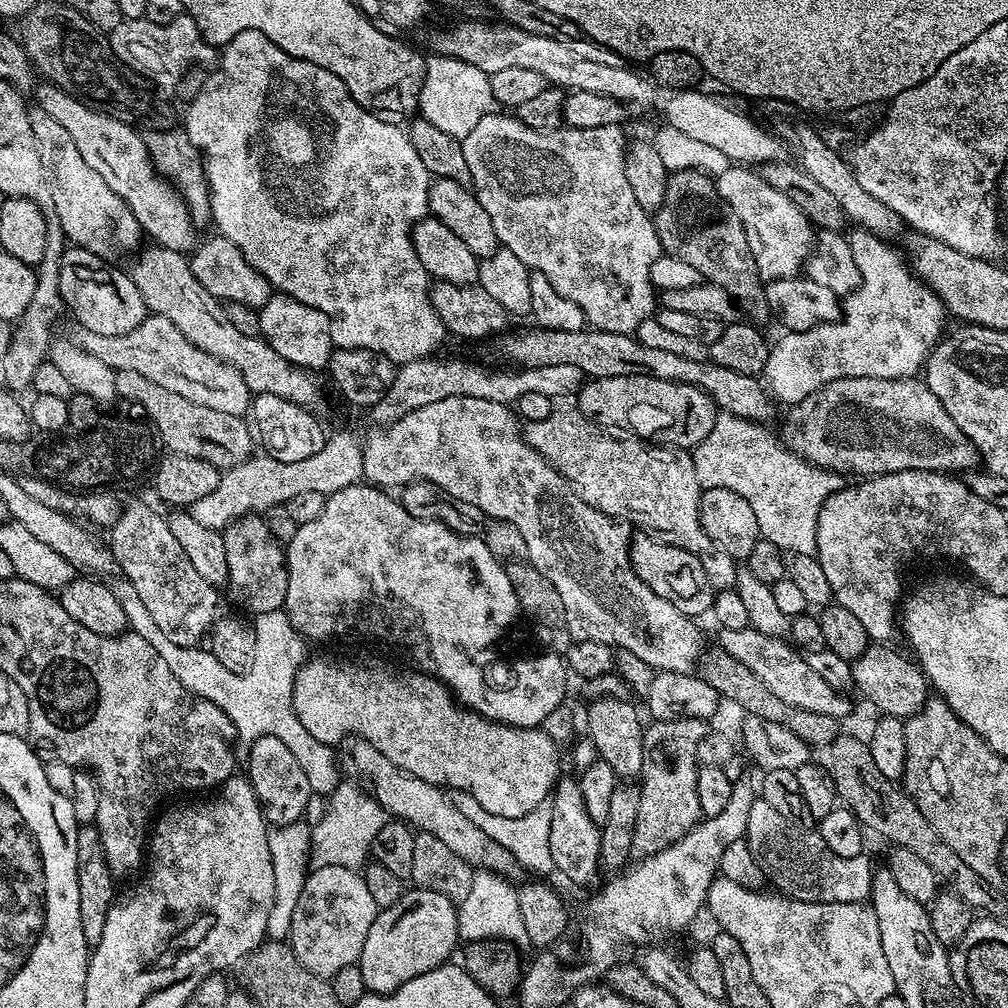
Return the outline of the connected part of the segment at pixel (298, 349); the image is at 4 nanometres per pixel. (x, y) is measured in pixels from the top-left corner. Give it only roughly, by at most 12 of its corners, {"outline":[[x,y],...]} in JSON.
{"outline":[[274,294],[260,336],[295,368],[327,369],[330,318]]}

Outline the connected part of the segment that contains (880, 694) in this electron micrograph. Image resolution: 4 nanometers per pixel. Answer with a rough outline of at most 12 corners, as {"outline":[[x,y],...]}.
{"outline":[[869,646],[852,682],[877,713],[907,718],[930,685],[907,655]]}

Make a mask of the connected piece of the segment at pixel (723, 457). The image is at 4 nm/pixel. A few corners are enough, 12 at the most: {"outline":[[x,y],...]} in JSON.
{"outline":[[749,421],[691,449],[701,489],[742,494],[760,535],[813,555],[842,487]]}

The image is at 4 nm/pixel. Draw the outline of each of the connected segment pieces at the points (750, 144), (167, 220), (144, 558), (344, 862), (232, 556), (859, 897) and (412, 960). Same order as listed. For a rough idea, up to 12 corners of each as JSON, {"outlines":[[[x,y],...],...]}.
{"outlines":[[[673,91],[669,128],[743,165],[780,160],[782,145],[732,104]],[[49,82],[35,103],[130,206],[185,254],[198,228],[133,125]],[[121,509],[109,548],[158,630],[199,647],[217,589],[165,515]],[[337,783],[310,832],[317,865],[365,863],[382,810]],[[265,517],[223,529],[227,587],[252,614],[283,609],[288,562]],[[755,800],[743,839],[789,900],[863,904],[867,855],[838,858],[815,831]],[[405,891],[377,911],[358,969],[369,993],[441,967],[453,897]]]}

